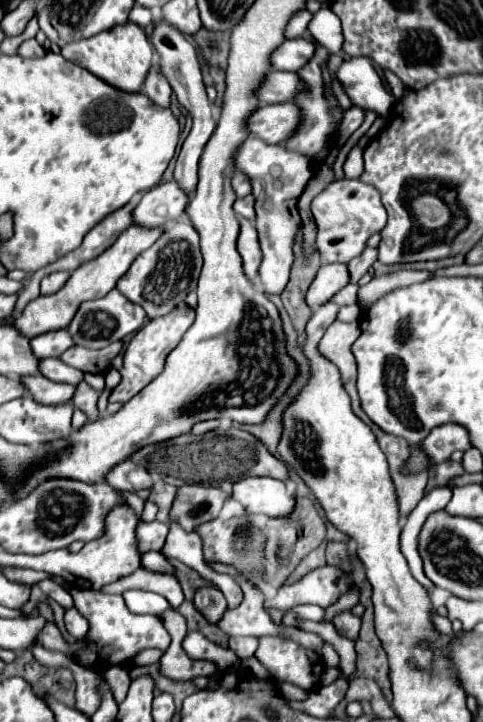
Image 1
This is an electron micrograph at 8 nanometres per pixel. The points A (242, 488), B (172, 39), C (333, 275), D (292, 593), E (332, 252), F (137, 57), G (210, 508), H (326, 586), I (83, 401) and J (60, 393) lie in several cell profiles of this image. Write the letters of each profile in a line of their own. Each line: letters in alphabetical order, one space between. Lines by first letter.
A
B
C
D H
E
F
G
I
J

